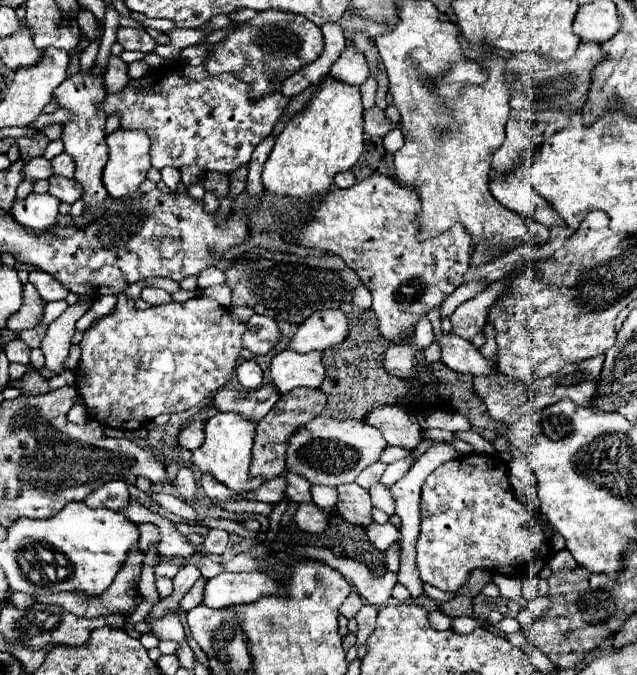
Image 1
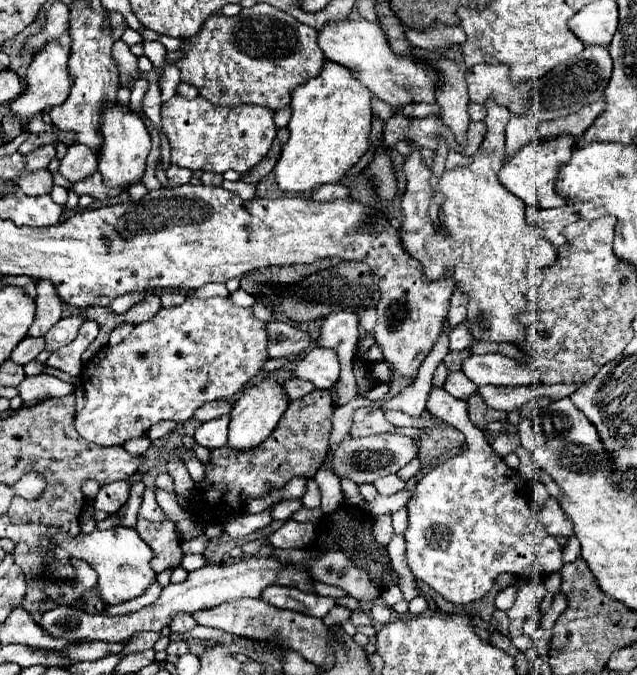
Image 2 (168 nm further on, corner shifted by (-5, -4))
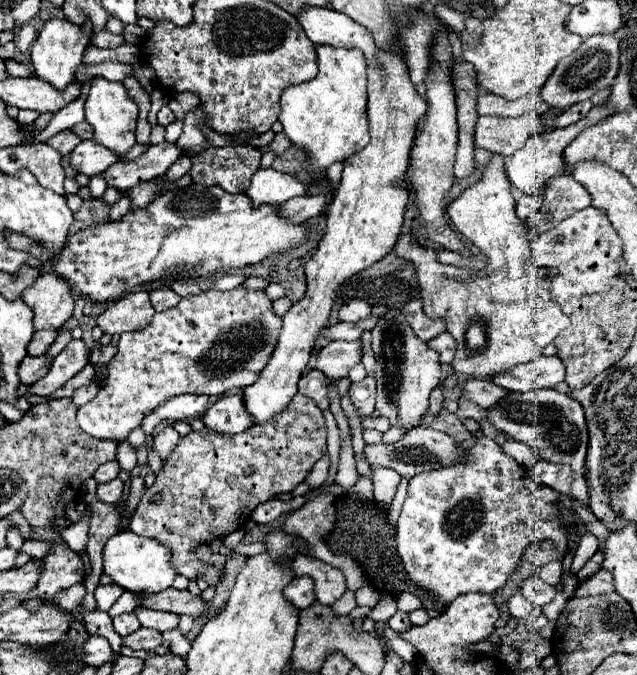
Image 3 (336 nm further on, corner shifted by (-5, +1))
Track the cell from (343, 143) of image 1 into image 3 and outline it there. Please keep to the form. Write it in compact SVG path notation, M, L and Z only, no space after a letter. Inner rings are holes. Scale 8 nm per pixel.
M316 46L318 74L316 78L290 86L282 94L280 122L292 146L306 152L306 170L322 172L334 162L344 162L352 152L360 152L368 136L366 120L366 60L356 48Z

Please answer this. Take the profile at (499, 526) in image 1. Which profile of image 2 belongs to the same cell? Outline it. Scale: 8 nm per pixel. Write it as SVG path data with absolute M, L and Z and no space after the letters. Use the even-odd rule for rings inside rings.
M432 389L428 399L428 411L460 429L466 435L466 449L426 473L412 493L412 499L408 503L408 529L404 537L406 561L414 577L428 583L446 601L454 605L466 605L482 599L492 589L494 579L500 573L512 573L520 579L542 579L544 575L560 571L564 561L558 541L550 535L536 535L530 531L530 523L536 513L530 509L528 501L520 493L520 483L524 483L522 475L516 469L510 469L492 449L484 431L476 429L470 423L466 403L454 399L444 389Z

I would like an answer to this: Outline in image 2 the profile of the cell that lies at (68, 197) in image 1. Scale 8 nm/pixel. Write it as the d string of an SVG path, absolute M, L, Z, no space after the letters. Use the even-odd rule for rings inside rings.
M94 173L94 175L90 175L88 179L74 183L74 191L76 191L78 195L90 195L90 197L94 197L94 199L98 199L98 201L106 201L106 199L118 195L122 189L124 189L124 187L120 187L120 189L108 187L108 185L104 183L104 179L102 179L100 173Z

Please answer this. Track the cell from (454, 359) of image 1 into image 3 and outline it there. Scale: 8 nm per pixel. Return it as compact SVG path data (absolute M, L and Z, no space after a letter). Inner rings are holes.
M540 356L534 362L518 364L518 368L512 368L510 372L498 372L498 376L490 376L490 380L514 392L552 388L564 380L564 364L558 356Z

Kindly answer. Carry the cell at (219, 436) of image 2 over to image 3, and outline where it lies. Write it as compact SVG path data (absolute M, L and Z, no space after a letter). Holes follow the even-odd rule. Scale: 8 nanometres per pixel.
M242 394L222 396L216 404L212 404L204 412L202 422L210 432L222 432L222 434L238 434L252 426L252 420L246 414L242 402Z

